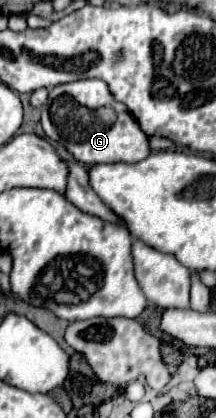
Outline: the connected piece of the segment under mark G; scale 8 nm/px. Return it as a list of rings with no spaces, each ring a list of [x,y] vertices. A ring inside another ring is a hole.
[[[100,79],[56,85],[42,105],[42,129],[48,139],[62,145],[76,161],[86,165],[116,161],[136,163],[150,153],[148,137],[140,125],[136,125],[136,119],[112,97],[112,93],[108,93],[108,85]],[[80,105],[86,109],[80,109]]]

